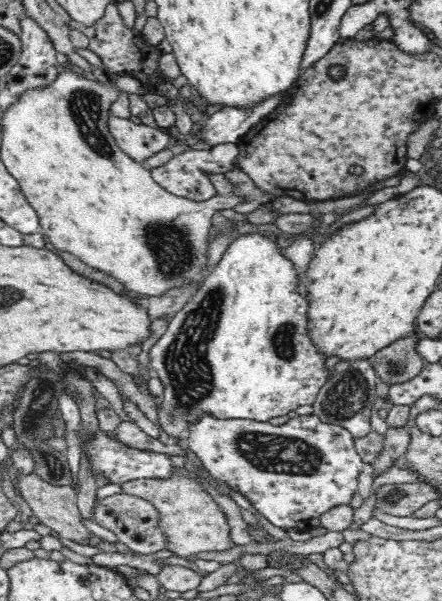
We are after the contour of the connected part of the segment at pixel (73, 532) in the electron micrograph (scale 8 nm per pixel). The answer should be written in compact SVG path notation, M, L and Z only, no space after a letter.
M21 472L16 475L16 489L18 494L30 507L32 515L39 519L40 524L52 529L52 534L57 537L66 538L73 542L90 537L90 532L80 521L81 513L77 506L77 496L71 486L59 486L48 483L41 479L36 473L24 475Z

